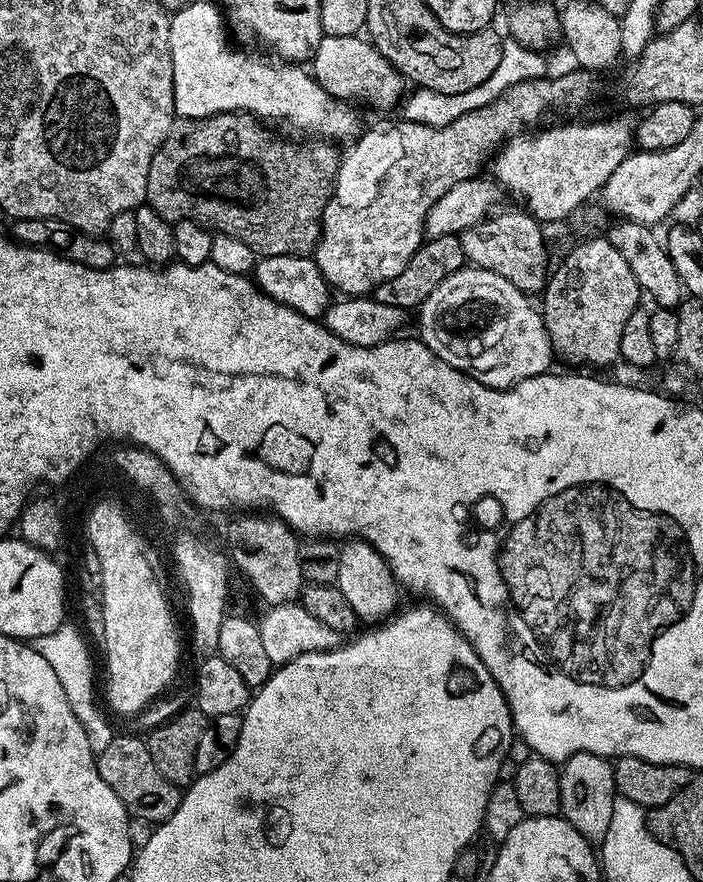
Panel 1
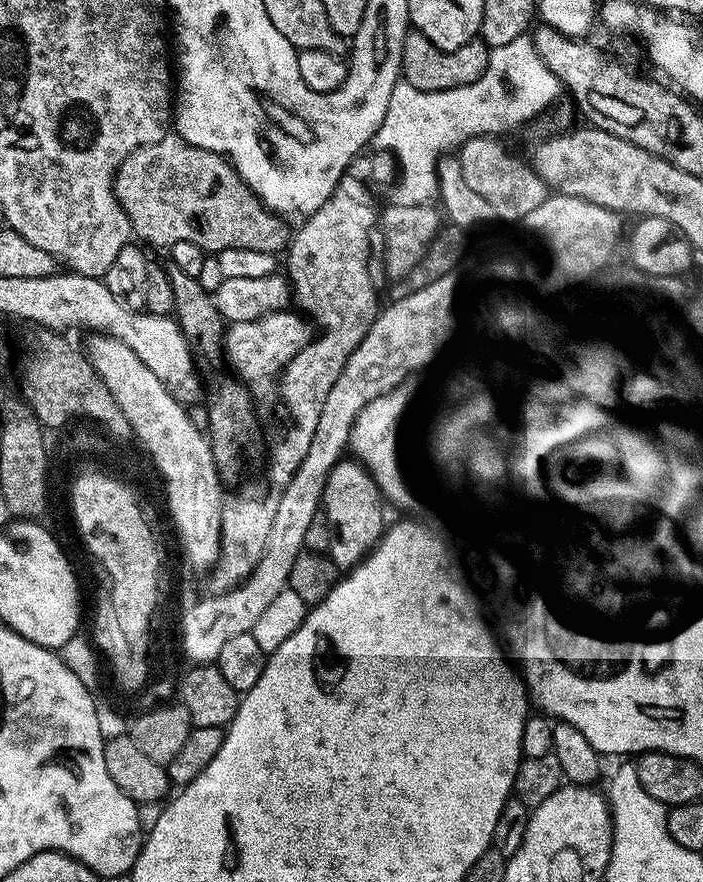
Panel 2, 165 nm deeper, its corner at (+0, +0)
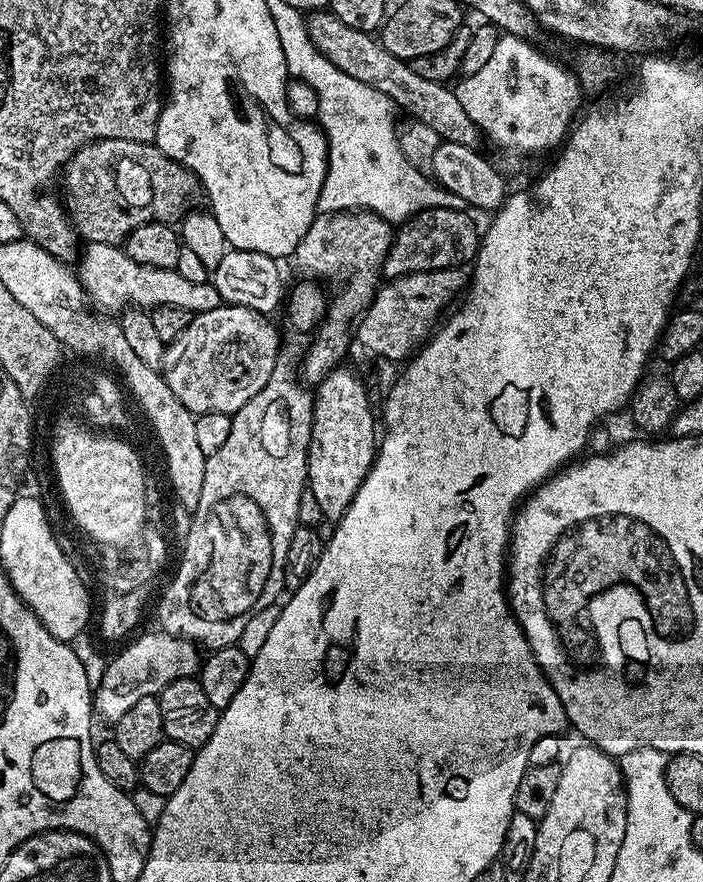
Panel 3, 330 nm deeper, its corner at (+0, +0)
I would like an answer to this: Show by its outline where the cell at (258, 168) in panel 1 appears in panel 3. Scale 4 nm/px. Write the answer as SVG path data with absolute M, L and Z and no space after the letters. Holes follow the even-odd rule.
M95 140L92 144L87 144L86 147L78 149L62 169L62 184L63 180L62 203L64 210L68 213L68 218L72 221L73 228L76 229L77 237L88 244L115 244L120 246L123 245L129 234L136 227L140 227L143 224L164 223L171 226L175 225L193 207L192 199L195 198L196 192L198 196L198 181L191 170L182 167L178 162L174 162L170 157L162 154L162 150L157 148L155 143L143 144L133 140Z

